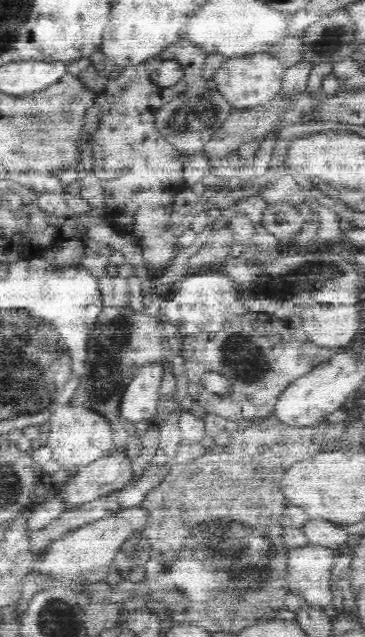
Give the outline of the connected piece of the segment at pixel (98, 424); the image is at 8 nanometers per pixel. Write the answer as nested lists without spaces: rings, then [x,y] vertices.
[[[64,405],[52,412],[49,422],[49,439],[44,444],[44,449],[53,452],[52,459],[59,463],[61,469],[81,469],[88,463],[103,458],[114,448],[111,421],[87,408]]]

